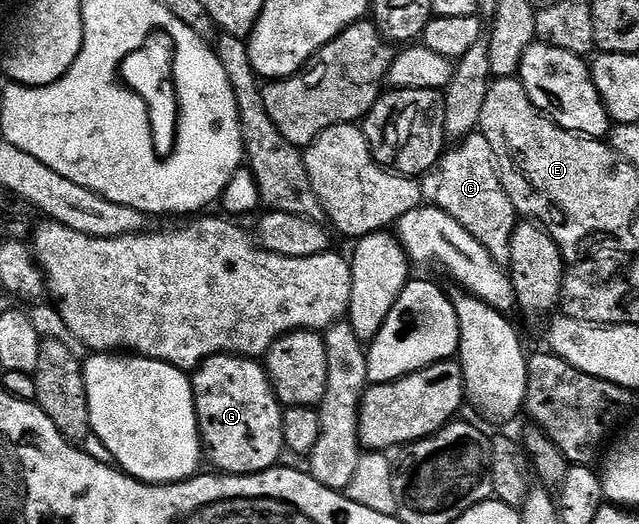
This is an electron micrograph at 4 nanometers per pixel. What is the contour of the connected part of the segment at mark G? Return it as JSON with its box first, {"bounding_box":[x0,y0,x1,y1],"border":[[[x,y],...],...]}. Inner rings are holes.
{"bounding_box":[190,355,284,475],"border":[[[215,355],[212,359],[206,359],[199,364],[190,376],[191,391],[195,394],[195,416],[199,422],[199,438],[205,448],[206,454],[211,455],[211,459],[216,463],[220,472],[228,475],[256,475],[258,471],[267,471],[280,462],[279,454],[284,454],[283,434],[281,433],[281,421],[283,420],[283,407],[279,398],[275,395],[275,390],[271,388],[271,382],[267,376],[266,366],[262,362],[251,357],[240,357],[238,355]]]}

